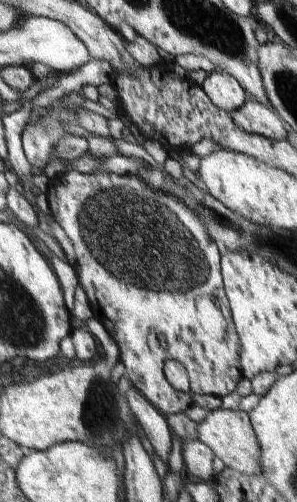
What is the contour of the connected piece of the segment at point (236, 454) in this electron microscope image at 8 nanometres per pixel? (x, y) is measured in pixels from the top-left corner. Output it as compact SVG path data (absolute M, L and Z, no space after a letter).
M213 409L213 411L205 411L205 417L201 421L195 423L195 441L203 443L213 457L217 457L223 467L227 469L235 469L237 473L255 473L259 471L259 465L255 465L255 457L257 457L257 445L255 445L255 437L251 433L249 427L249 419L247 413L243 411L235 411L235 409Z

